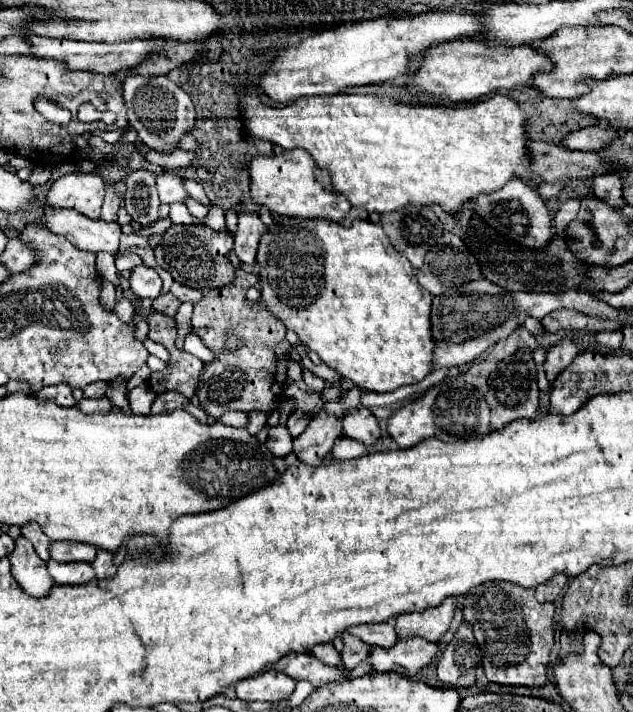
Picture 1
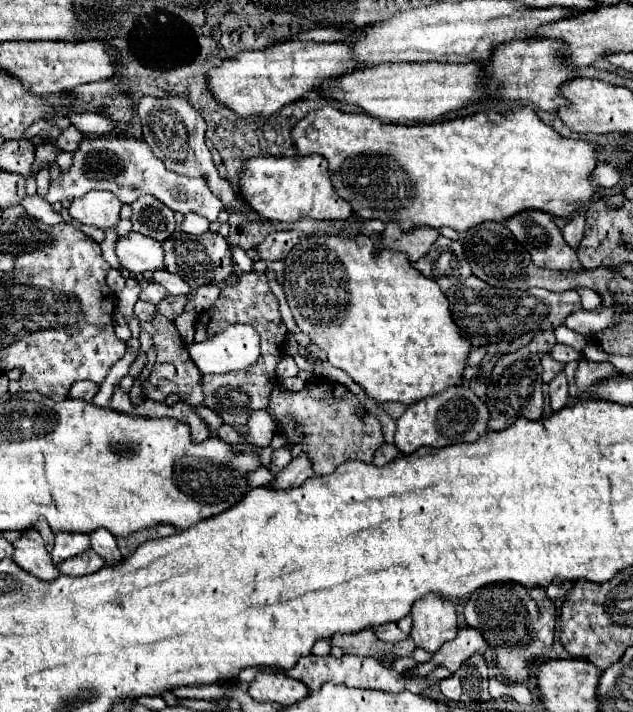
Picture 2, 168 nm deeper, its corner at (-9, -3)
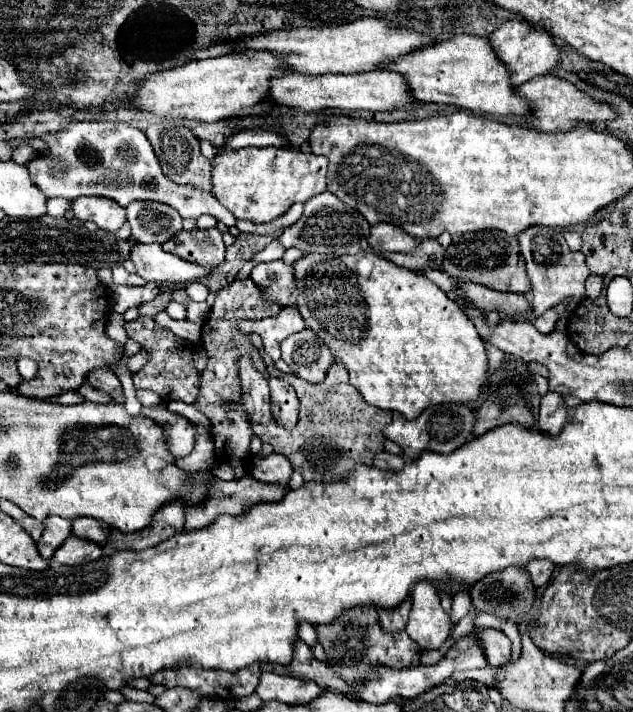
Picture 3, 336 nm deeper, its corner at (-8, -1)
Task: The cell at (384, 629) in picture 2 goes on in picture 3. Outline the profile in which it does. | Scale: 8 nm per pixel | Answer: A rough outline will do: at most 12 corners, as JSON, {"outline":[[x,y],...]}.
{"outline":[[411,600],[393,614],[379,614],[383,632],[405,630]]}

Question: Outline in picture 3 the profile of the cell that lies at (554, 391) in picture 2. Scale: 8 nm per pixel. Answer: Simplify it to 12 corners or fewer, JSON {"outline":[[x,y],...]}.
{"outline":[[561,394],[541,398],[539,430],[559,434],[567,420]]}

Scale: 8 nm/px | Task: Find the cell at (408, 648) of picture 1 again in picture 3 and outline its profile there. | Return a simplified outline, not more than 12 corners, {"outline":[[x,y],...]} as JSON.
{"outline":[[473,628],[471,642],[483,648],[489,666],[499,668],[511,656],[501,630]]}

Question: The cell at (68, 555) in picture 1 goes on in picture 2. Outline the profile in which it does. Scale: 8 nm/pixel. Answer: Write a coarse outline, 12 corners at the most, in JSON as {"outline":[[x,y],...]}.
{"outline":[[58,532],[50,556],[58,564],[90,548],[90,536]]}

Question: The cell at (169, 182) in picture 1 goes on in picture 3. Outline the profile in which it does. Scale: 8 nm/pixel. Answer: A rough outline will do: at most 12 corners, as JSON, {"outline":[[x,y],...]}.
{"outline":[[75,122],[27,164],[47,198],[155,200],[181,218],[235,216],[165,178],[135,126]]}

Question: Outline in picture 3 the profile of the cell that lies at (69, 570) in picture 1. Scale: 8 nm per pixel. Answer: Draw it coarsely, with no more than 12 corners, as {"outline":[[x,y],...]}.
{"outline":[[73,536],[53,560],[81,566],[97,560],[103,550],[95,542]]}

